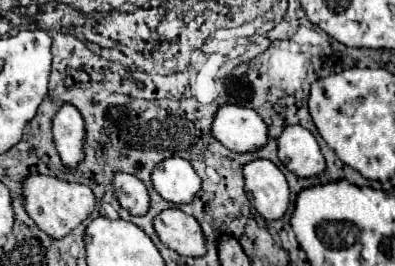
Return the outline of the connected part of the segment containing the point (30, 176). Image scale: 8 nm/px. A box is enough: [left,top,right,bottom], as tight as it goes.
[22,172,96,238]

